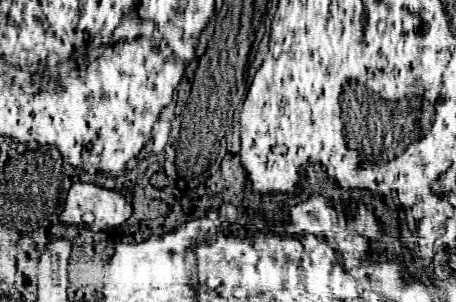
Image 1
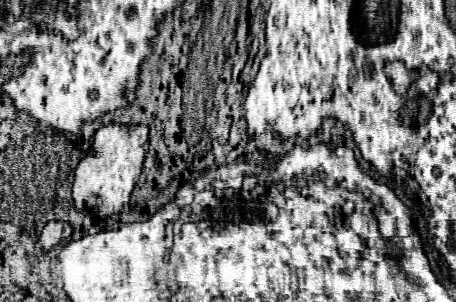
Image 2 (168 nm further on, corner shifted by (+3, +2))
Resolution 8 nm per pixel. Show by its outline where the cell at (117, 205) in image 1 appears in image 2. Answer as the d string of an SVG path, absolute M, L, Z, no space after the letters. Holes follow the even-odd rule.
M110 122L104 124L94 132L90 138L90 154L84 154L78 168L76 168L76 178L72 186L72 198L76 202L76 210L84 208L98 208L100 216L110 216L118 214L122 206L130 200L130 192L134 184L138 182L140 168L146 156L146 142L148 142L148 132L150 128L146 124L118 124ZM98 194L100 198L94 198Z

